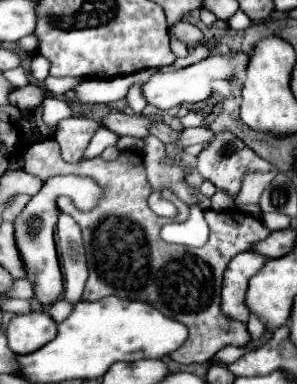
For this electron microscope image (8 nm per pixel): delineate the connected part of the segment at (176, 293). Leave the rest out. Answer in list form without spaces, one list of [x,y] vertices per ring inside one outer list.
[[[54,139],[38,141],[28,145],[22,153],[26,165],[24,171],[38,175],[42,181],[54,175],[88,175],[94,181],[100,181],[104,189],[108,189],[108,197],[100,201],[100,205],[92,213],[76,213],[76,207],[70,199],[60,197],[60,211],[74,217],[82,229],[82,239],[86,247],[86,259],[90,277],[84,287],[84,301],[98,301],[108,295],[118,295],[126,299],[140,299],[154,305],[166,317],[176,317],[176,321],[188,327],[188,339],[180,349],[170,353],[170,359],[182,365],[192,363],[208,363],[212,357],[226,345],[244,347],[250,341],[246,325],[240,321],[228,321],[220,313],[220,285],[222,273],[230,259],[236,253],[252,249],[256,241],[266,239],[272,231],[262,225],[258,217],[252,217],[242,211],[218,213],[204,211],[206,223],[210,227],[210,239],[200,249],[190,249],[162,243],[160,227],[168,223],[168,219],[158,217],[148,207],[148,197],[152,187],[146,179],[146,169],[142,165],[140,153],[124,151],[116,161],[104,161],[102,157],[94,157],[88,161],[66,163],[60,157],[60,147]]]

